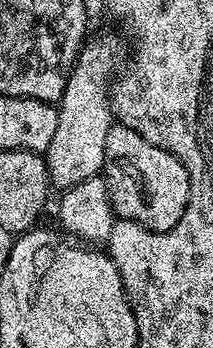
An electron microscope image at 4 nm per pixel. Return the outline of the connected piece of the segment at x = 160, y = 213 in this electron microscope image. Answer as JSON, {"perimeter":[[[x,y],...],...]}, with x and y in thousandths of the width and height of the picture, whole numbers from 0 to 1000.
{"perimeter":[[[526,353],[498,408],[493,514],[521,546],[521,592],[563,635],[620,632],[709,672],[798,672],[850,638],[887,580],[887,500],[812,443],[681,408],[643,374]]]}

